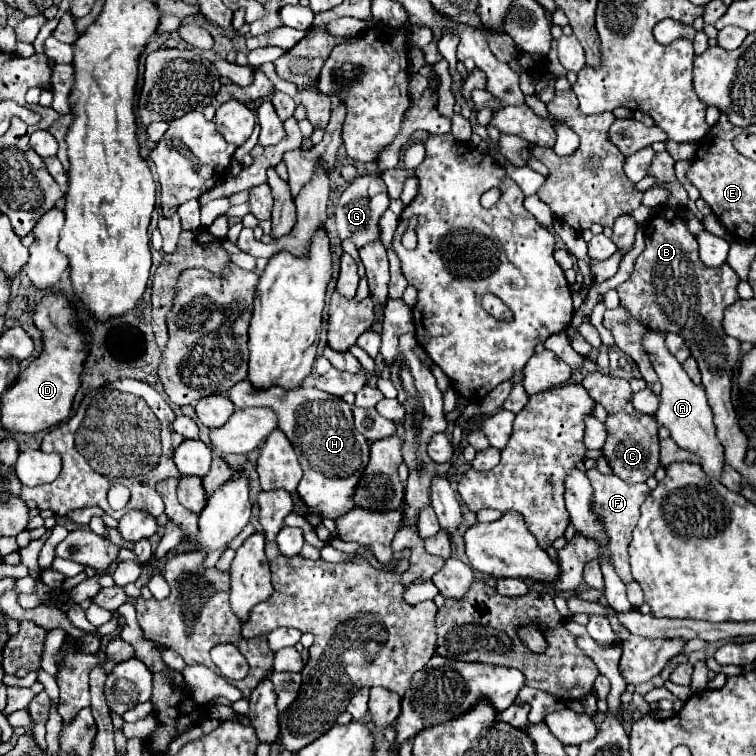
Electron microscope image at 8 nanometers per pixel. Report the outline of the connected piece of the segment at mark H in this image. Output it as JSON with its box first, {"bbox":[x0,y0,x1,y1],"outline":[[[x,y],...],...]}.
{"bbox":[228,381,370,519],"outline":[[[240,381],[228,391],[228,397],[238,409],[270,407],[278,417],[278,429],[284,431],[292,447],[296,447],[304,477],[298,485],[298,495],[310,509],[318,509],[322,519],[338,519],[356,507],[354,489],[368,465],[370,445],[362,433],[356,431],[352,407],[330,393],[316,387],[268,387],[254,389],[250,381]]]}

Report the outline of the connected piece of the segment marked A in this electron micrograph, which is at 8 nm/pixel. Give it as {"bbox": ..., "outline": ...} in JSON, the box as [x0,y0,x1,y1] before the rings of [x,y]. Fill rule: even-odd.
{"bbox":[642,331,724,479],"outline":[[[648,331],[642,339],[642,345],[646,353],[650,355],[650,363],[660,379],[662,391],[660,391],[660,407],[656,411],[656,421],[664,427],[670,429],[672,439],[678,443],[678,447],[692,451],[700,457],[702,469],[706,475],[714,475],[716,479],[722,475],[722,465],[724,465],[724,449],[720,447],[720,441],[716,437],[716,429],[712,423],[712,411],[708,407],[704,389],[700,385],[694,385],[692,379],[686,375],[682,369],[682,363],[674,359],[674,355],[668,351],[666,343],[666,333],[664,331]]]}

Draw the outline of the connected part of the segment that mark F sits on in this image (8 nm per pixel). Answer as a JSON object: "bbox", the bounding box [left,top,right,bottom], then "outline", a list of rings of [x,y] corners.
{"bbox":[586,469,650,583],"outline":[[[588,469],[586,477],[590,479],[590,485],[594,489],[592,491],[592,509],[598,515],[598,519],[604,523],[604,531],[608,535],[608,551],[610,551],[610,559],[612,559],[610,563],[616,569],[618,577],[624,583],[630,583],[632,573],[630,573],[630,565],[628,565],[628,543],[632,537],[632,529],[640,517],[640,505],[646,501],[650,487],[646,483],[630,485],[616,475],[602,475],[596,469]]]}

